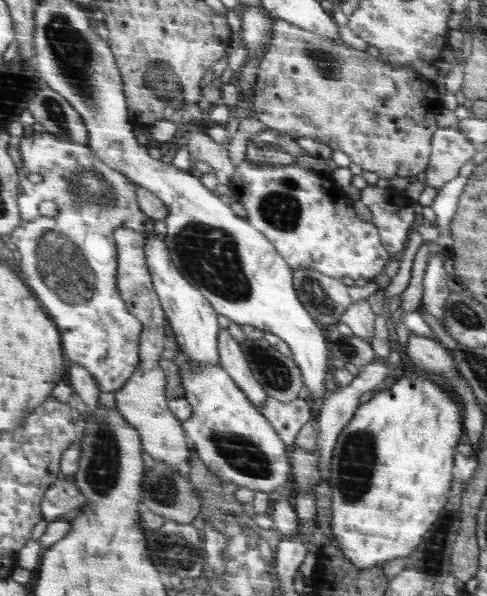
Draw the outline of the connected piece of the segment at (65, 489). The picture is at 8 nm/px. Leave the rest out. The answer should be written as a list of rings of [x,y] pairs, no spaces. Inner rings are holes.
[[[62,477],[47,491],[42,509],[45,519],[50,523],[61,519],[67,512],[81,509],[87,503],[88,500],[86,500],[85,494],[80,491],[79,485],[66,481]]]

